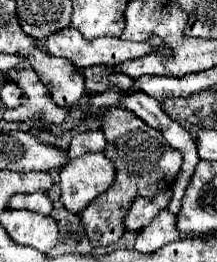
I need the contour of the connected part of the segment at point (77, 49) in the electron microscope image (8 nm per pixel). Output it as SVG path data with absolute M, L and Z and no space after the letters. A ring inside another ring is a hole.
M67 26L67 32L55 32L51 36L47 36L43 42L37 42L37 48L45 50L47 54L51 56L61 56L61 58L67 58L69 62L73 62L75 66L79 68L89 68L89 66L117 66L125 60L133 60L133 58L139 58L139 56L145 56L145 54L169 54L167 48L159 48L159 50L153 50L149 46L149 42L127 42L127 40L121 40L121 38L97 38L97 40L85 40L81 36L81 32L77 32L73 26Z

